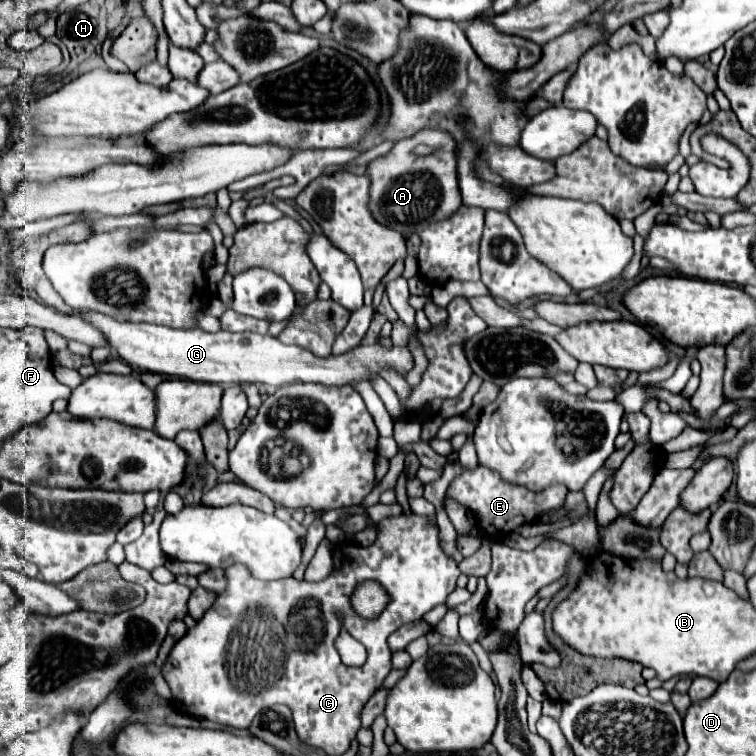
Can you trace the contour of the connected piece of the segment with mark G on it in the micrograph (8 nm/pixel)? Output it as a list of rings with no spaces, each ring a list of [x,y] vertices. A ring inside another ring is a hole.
[[[78,312],[78,314],[82,316],[82,320],[94,324],[94,328],[98,328],[106,336],[106,340],[110,340],[110,348],[116,352],[116,356],[120,356],[130,366],[134,366],[134,368],[138,366],[138,370],[156,372],[156,374],[164,374],[164,376],[172,376],[172,378],[186,378],[186,380],[194,380],[194,382],[212,382],[212,384],[264,382],[264,384],[272,384],[272,386],[284,386],[290,382],[318,382],[318,384],[326,384],[326,386],[344,386],[354,380],[370,380],[370,374],[372,372],[380,374],[378,370],[382,366],[394,366],[400,376],[406,376],[414,366],[414,360],[406,346],[400,346],[400,348],[394,346],[394,348],[386,350],[378,344],[372,344],[372,346],[358,346],[342,356],[320,358],[300,346],[286,346],[272,336],[262,336],[262,334],[254,334],[254,332],[234,334],[234,332],[220,330],[220,332],[210,334],[200,328],[182,330],[182,328],[166,328],[166,326],[154,326],[154,324],[118,322],[112,316],[102,316],[102,312]]]

